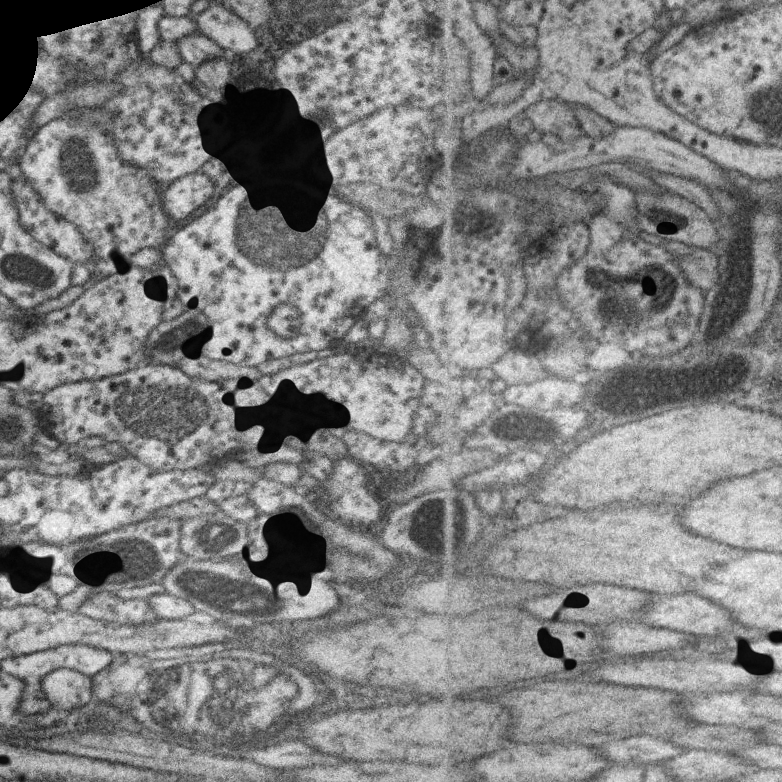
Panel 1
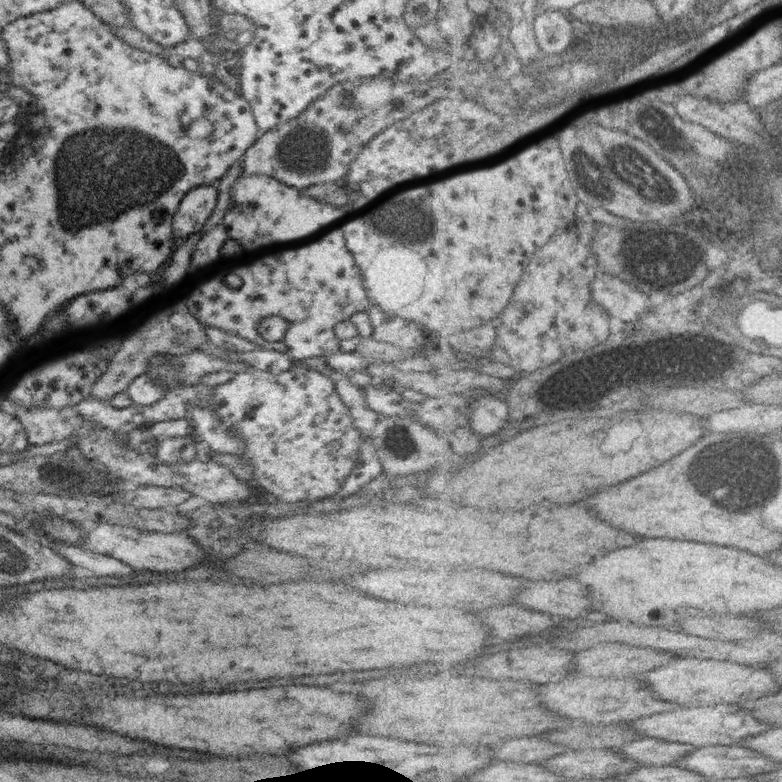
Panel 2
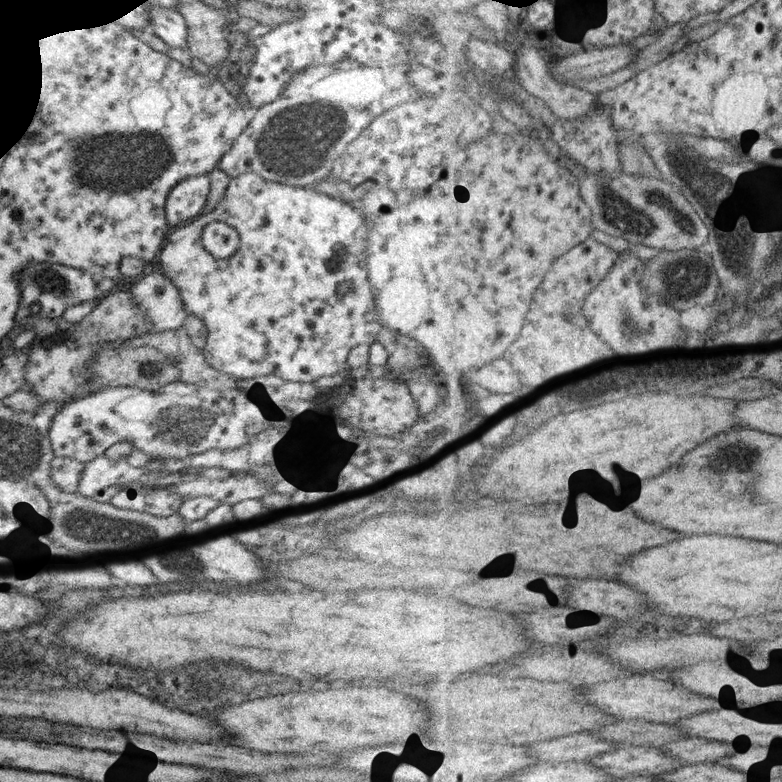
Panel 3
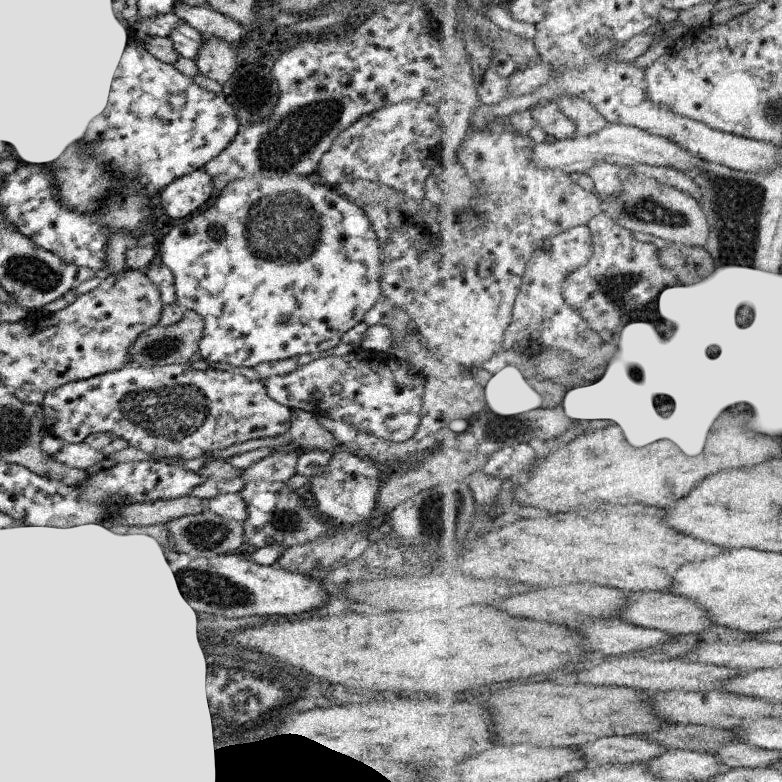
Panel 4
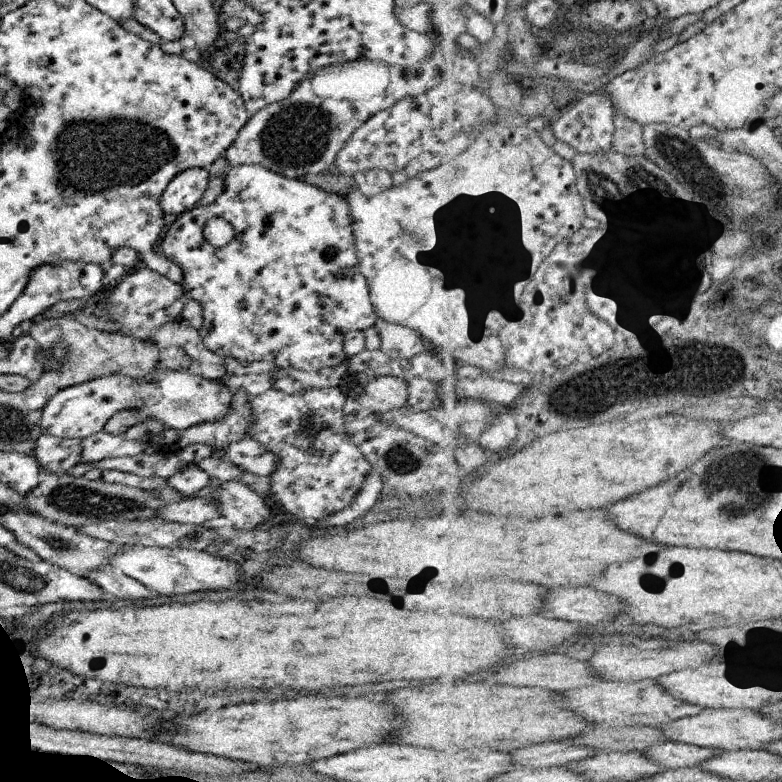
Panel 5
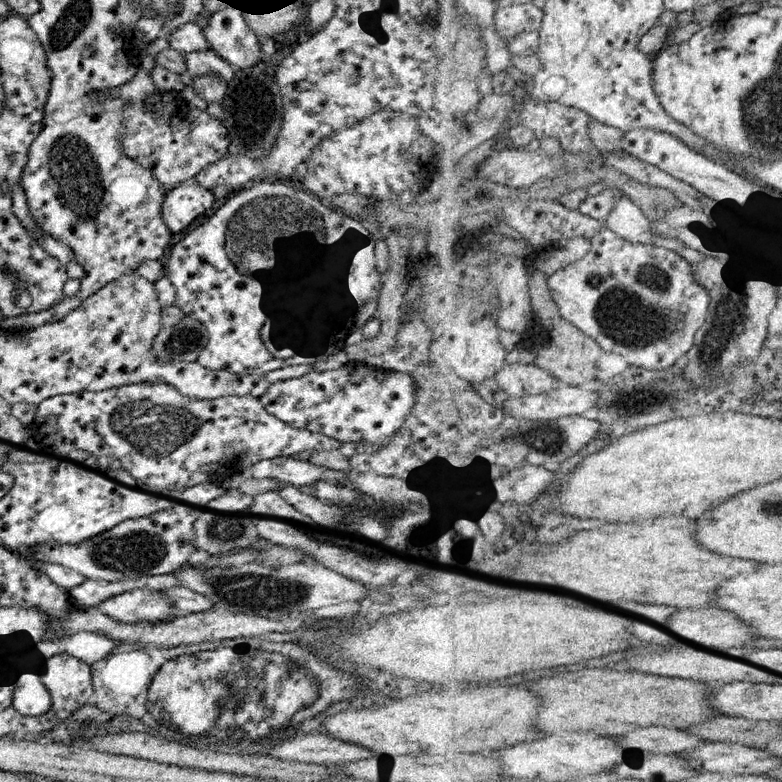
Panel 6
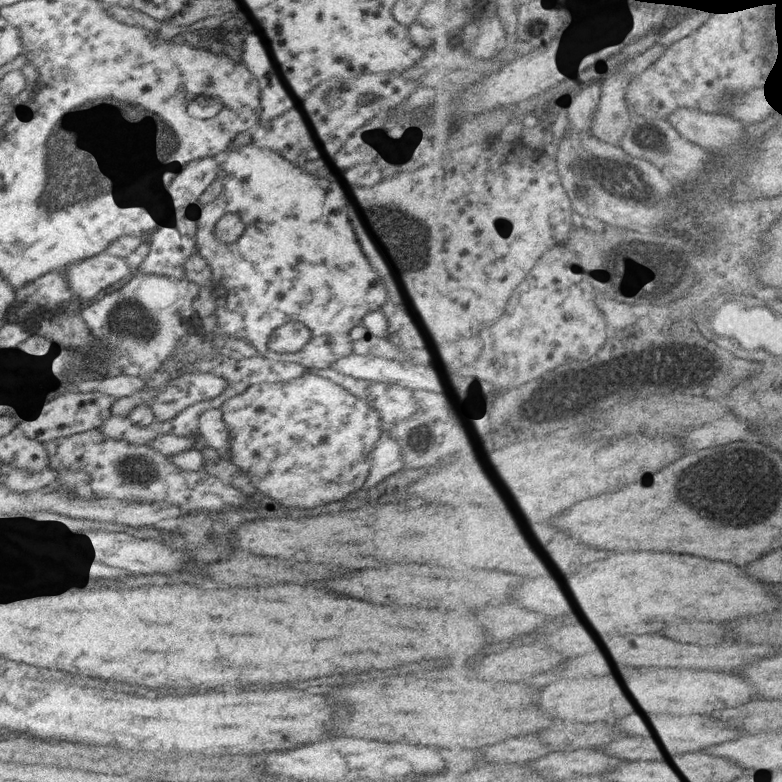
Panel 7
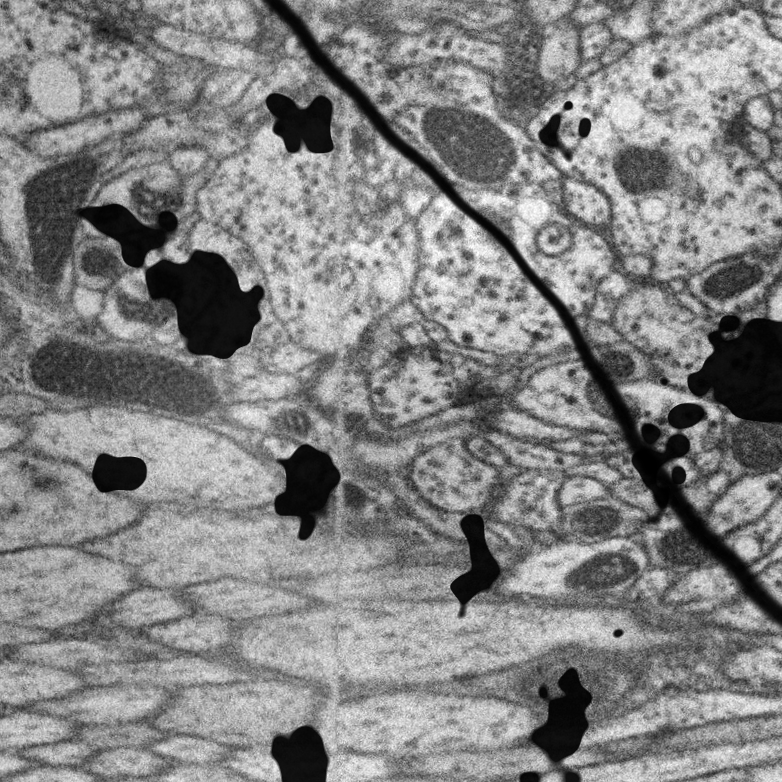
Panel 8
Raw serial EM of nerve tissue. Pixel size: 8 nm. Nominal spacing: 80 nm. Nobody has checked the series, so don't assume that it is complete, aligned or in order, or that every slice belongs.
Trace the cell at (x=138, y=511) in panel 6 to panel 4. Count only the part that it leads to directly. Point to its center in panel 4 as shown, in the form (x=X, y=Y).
(x=48, y=507)

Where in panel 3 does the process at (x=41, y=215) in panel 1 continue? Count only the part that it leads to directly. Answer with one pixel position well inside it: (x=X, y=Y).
(x=111, y=126)

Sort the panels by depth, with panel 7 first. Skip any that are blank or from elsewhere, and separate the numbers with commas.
7, 2, 5, 3, 8, 4, 1, 6

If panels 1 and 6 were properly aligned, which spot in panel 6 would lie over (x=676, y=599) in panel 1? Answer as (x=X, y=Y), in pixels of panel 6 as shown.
(x=672, y=612)

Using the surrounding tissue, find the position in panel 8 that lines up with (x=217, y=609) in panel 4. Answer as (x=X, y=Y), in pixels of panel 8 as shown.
(x=579, y=597)

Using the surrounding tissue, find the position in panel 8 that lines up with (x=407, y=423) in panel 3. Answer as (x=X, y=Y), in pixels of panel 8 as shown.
(x=387, y=400)

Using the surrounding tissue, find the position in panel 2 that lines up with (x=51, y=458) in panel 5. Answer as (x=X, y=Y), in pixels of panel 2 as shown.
(x=36, y=429)

